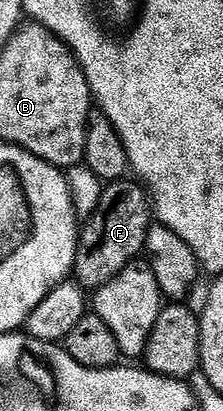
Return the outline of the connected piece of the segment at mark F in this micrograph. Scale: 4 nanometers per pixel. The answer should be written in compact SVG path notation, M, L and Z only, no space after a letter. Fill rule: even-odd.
M111 181L102 191L96 214L81 229L74 276L88 290L106 285L125 265L133 263L144 251L154 215L147 189L137 181ZM139 254L139 256L137 256Z

